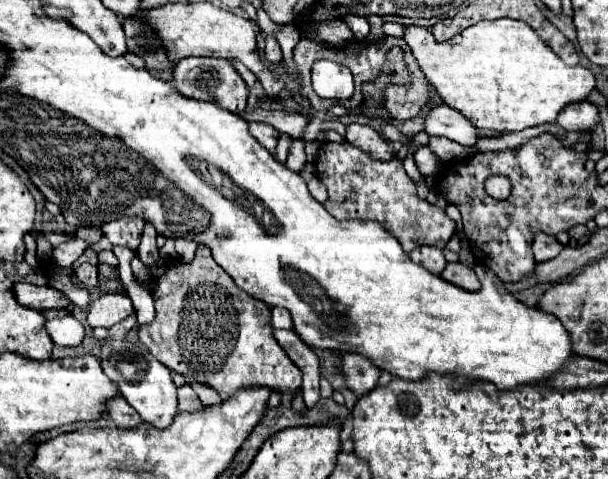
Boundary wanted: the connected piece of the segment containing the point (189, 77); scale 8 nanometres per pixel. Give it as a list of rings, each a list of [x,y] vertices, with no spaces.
[[[209,57],[181,59],[173,69],[173,83],[183,97],[197,101],[213,101],[231,113],[243,113],[247,105],[249,95],[247,85],[227,59],[209,59]]]

